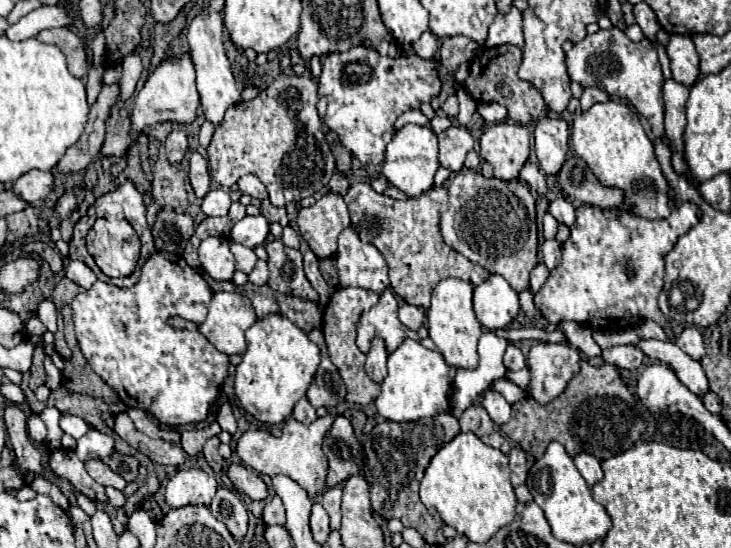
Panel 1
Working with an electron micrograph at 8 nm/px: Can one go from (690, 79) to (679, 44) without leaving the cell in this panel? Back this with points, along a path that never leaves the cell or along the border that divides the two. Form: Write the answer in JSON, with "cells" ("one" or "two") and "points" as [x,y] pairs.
{"cells":"one","points":[[683,62],[685,49]]}

